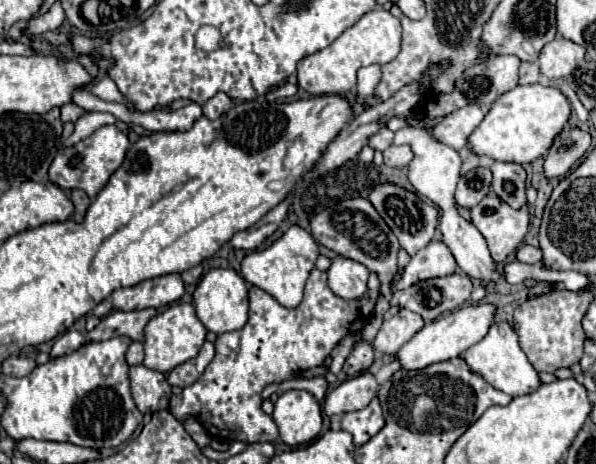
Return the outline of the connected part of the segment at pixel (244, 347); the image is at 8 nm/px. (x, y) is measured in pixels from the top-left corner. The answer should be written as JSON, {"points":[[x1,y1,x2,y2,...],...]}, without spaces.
{"points":[[312,270,310,278,306,282,306,290,304,290,304,300,300,306,296,308,284,308,282,304,278,304,270,294,266,294,264,290,250,286,250,318,246,322,244,328,234,330,234,332,226,332,220,334,218,340,214,342,216,346,216,356,214,360,206,366,204,374,190,386,182,388,180,394,174,394,170,398,170,412,182,422,186,416,196,418,204,430,216,438,216,440,226,440,226,442,244,442,244,444,254,444,254,442,276,442,278,440,278,426,274,424,272,416,264,414,260,404,262,404,262,390,268,384,280,384,284,380,294,380,300,378,302,372,310,370,310,368,318,368,324,364,326,356,330,356,330,352,334,350,334,346,348,334,358,332,364,328,364,324,370,320,374,302,376,302,376,294,378,290,372,290,366,300,342,300,340,296,336,296,328,284,326,284,326,276,320,270]]}

